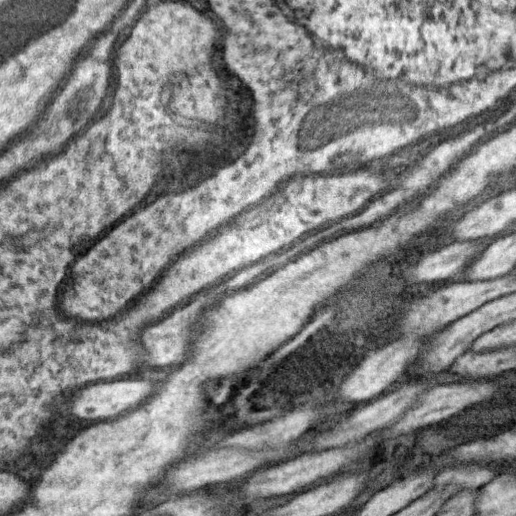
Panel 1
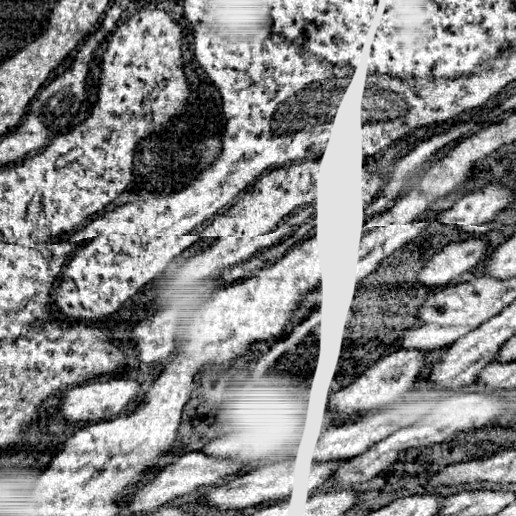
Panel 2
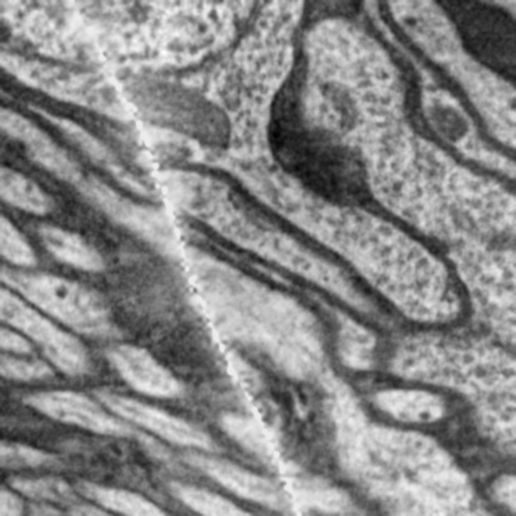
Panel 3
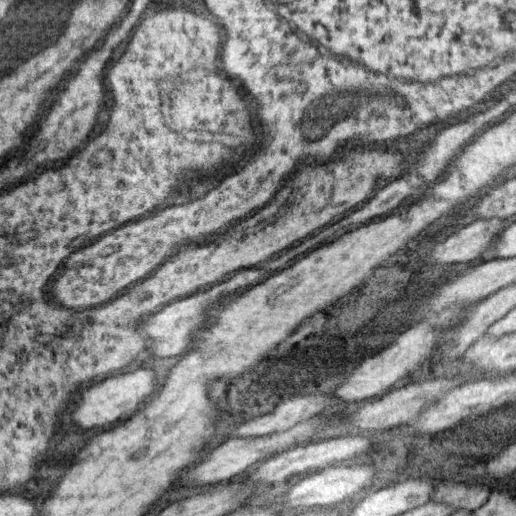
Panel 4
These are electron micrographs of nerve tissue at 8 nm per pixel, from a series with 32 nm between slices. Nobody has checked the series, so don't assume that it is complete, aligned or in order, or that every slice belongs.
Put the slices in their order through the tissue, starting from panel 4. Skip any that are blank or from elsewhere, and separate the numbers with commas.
4, 1, 3, 2

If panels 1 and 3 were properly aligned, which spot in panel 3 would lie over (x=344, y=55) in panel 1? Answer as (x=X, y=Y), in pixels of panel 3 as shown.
(x=203, y=64)

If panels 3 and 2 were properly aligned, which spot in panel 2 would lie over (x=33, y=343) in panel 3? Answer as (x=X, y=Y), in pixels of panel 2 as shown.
(x=508, y=340)

